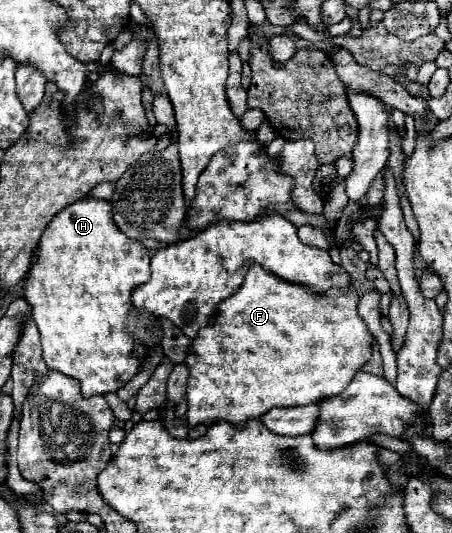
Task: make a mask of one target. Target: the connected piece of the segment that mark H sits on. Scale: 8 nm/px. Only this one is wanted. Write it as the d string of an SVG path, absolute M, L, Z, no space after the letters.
M85 198L59 212L41 236L39 260L31 266L25 282L25 300L31 304L33 320L41 332L43 360L47 368L79 380L81 394L85 398L97 394L105 396L123 388L141 368L137 352L133 352L133 344L141 342L149 352L163 338L161 322L139 314L131 302L133 288L145 284L149 278L151 270L147 248L141 242L127 238L123 232L117 232L113 220L109 220L107 200Z

